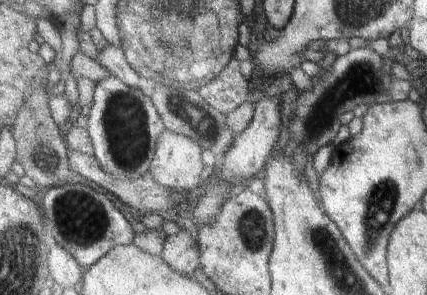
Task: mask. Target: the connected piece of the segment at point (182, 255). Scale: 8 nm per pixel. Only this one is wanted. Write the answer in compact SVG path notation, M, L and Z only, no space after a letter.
M186 230L167 238L161 258L170 268L188 278L192 278L194 270L201 265L199 244L194 242L194 238Z

